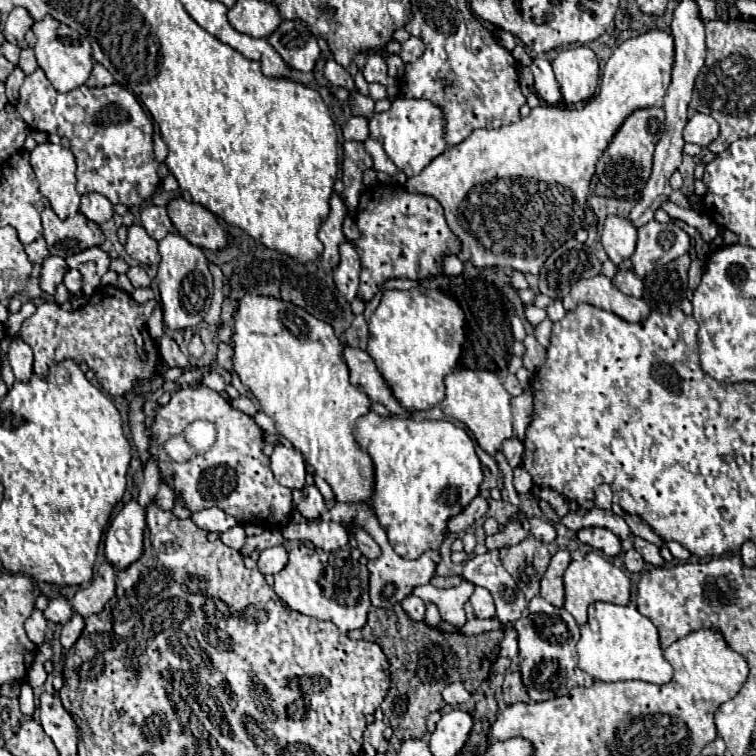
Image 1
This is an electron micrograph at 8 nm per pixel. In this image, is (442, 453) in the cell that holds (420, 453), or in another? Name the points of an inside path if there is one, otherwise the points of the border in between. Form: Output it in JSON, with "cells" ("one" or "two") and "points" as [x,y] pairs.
{"cells":"one","points":[[430,457]]}

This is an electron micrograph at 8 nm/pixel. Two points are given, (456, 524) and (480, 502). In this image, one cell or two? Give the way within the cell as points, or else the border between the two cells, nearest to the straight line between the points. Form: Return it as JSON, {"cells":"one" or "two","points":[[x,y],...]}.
{"cells":"one","points":[[470,512]]}

